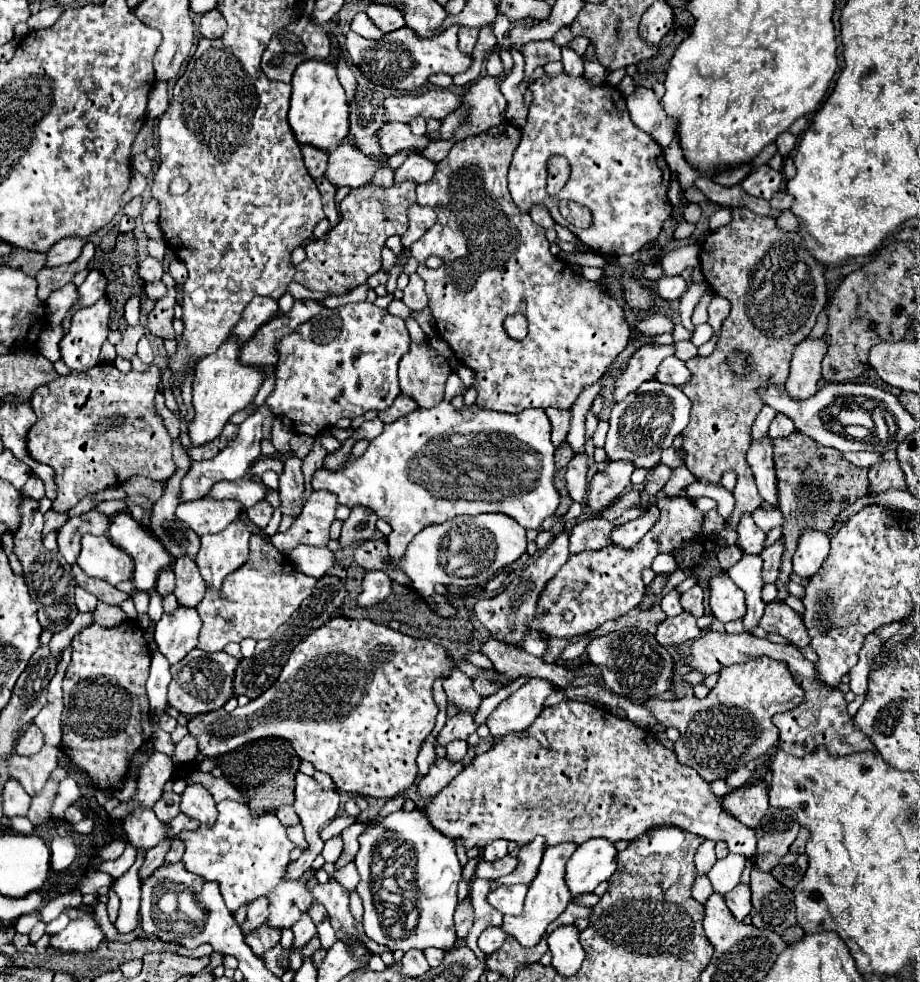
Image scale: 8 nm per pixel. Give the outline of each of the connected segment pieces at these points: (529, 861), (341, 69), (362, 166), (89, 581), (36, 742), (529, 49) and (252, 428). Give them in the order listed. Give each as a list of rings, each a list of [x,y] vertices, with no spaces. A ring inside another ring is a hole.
[[[534,837],[528,845],[520,845],[516,871],[512,871],[510,875],[494,881],[492,883],[492,889],[496,885],[500,885],[500,883],[522,883],[522,885],[530,885],[532,879],[538,873],[538,867],[540,867],[544,849],[546,849],[546,839],[544,837]]]
[[[340,57],[337,61],[336,71],[338,75],[340,75],[340,81],[342,81],[344,89],[346,89],[346,97],[348,97],[348,101],[352,103],[352,99],[354,99],[354,95],[356,95],[356,79],[354,79],[352,71],[346,67],[343,57]]]
[[[340,145],[330,153],[328,171],[324,177],[332,179],[338,187],[362,187],[362,185],[372,183],[376,171],[382,169],[384,165],[388,165],[392,171],[396,171],[404,163],[404,159],[408,159],[414,153],[420,153],[420,151],[404,149],[404,151],[398,151],[390,157],[386,157],[386,161],[380,161],[378,157],[364,155],[362,151],[358,151],[352,145]]]
[[[72,565],[72,571],[74,571],[74,579],[80,587],[84,587],[86,591],[90,591],[92,595],[98,597],[98,601],[104,601],[108,605],[120,605],[124,599],[128,599],[128,593],[116,589],[114,585],[110,583],[104,583],[100,579],[92,579],[92,577],[86,577],[84,571],[80,571],[78,565]]]
[[[30,723],[28,729],[20,735],[20,739],[16,743],[16,753],[18,755],[34,755],[42,749],[42,745],[44,745],[42,731],[34,723]]]
[[[530,41],[522,47],[522,55],[526,59],[526,69],[524,69],[524,79],[520,84],[520,90],[526,93],[528,84],[527,80],[532,71],[538,65],[546,65],[548,61],[558,61],[560,59],[560,47],[554,41]]]
[[[268,403],[262,405],[254,405],[252,413],[246,417],[246,421],[240,425],[238,435],[226,445],[224,451],[220,451],[214,459],[208,461],[192,461],[188,473],[182,479],[182,501],[192,501],[192,499],[200,499],[200,495],[204,495],[204,491],[208,491],[208,487],[212,487],[212,483],[222,481],[222,479],[240,479],[248,473],[250,465],[260,457],[260,441],[262,441],[262,423],[266,417],[274,417],[272,409],[268,407]]]

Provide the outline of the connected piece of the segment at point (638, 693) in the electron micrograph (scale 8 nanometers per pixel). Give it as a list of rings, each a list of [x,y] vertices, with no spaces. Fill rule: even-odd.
[[[638,627],[612,631],[604,637],[592,639],[586,647],[586,655],[590,663],[596,663],[600,667],[606,687],[616,695],[624,695],[632,701],[644,701],[668,691],[670,687],[674,665],[672,655],[660,643],[656,643],[654,635],[648,635],[648,631],[642,631]]]

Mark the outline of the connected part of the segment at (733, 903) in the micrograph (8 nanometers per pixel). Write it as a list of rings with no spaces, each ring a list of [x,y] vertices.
[[[736,885],[730,893],[724,895],[726,897],[726,905],[732,911],[732,915],[736,917],[736,921],[744,921],[744,917],[750,913],[752,903],[750,903],[750,887],[748,885]]]

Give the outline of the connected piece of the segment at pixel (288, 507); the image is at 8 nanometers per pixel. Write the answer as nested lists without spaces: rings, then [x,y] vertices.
[[[296,455],[286,457],[284,471],[280,473],[280,501],[282,501],[282,521],[278,531],[284,531],[292,525],[292,521],[298,517],[298,505],[300,495],[304,491],[304,475],[302,475],[302,459]]]

